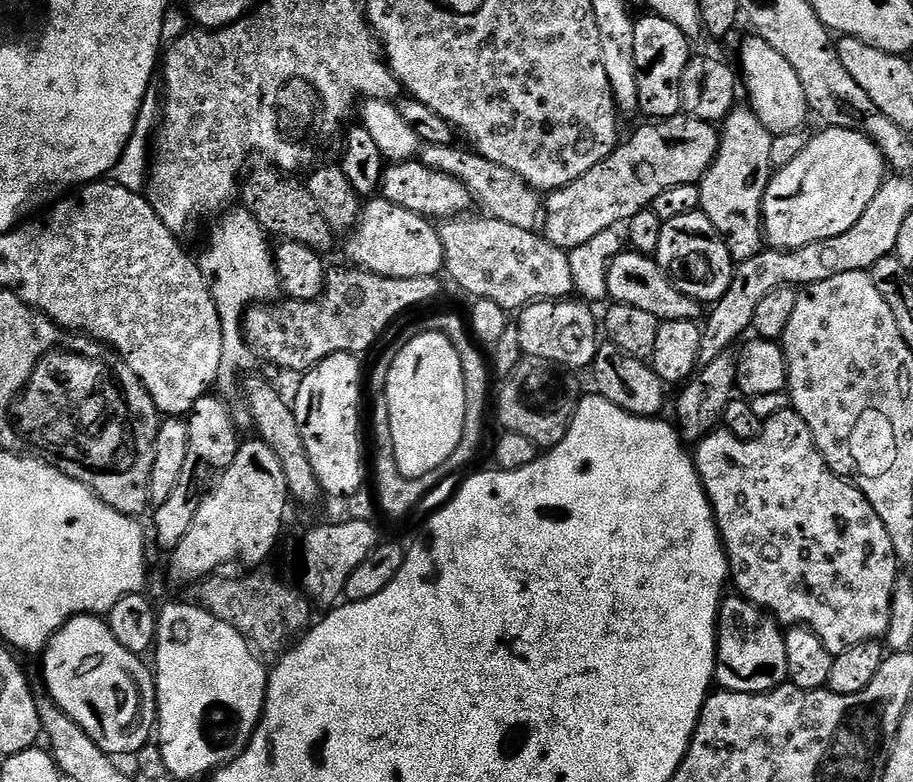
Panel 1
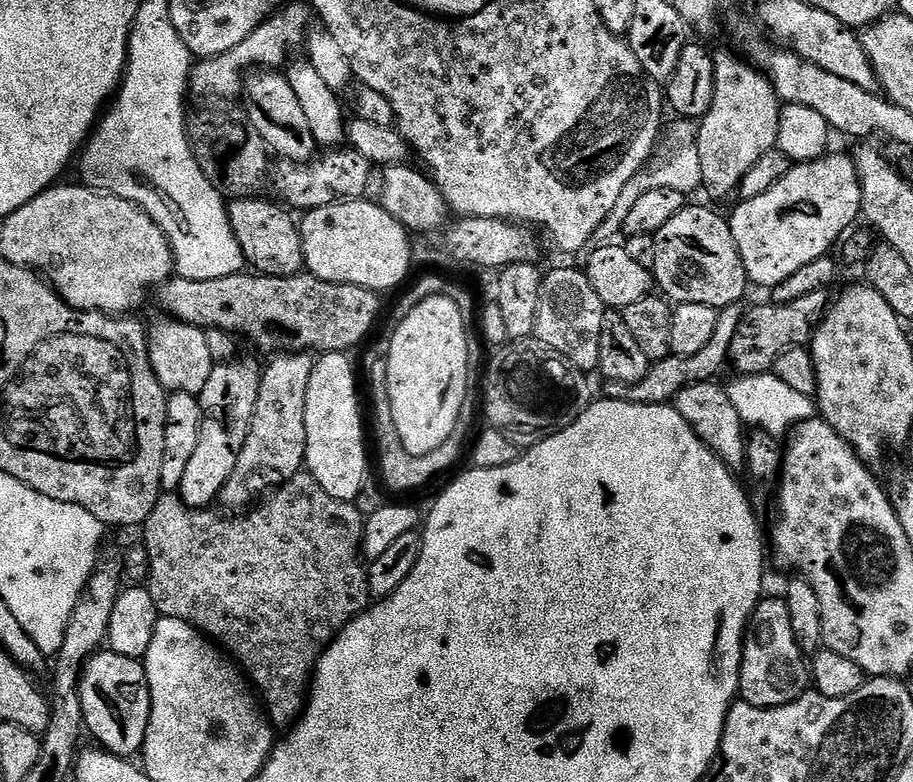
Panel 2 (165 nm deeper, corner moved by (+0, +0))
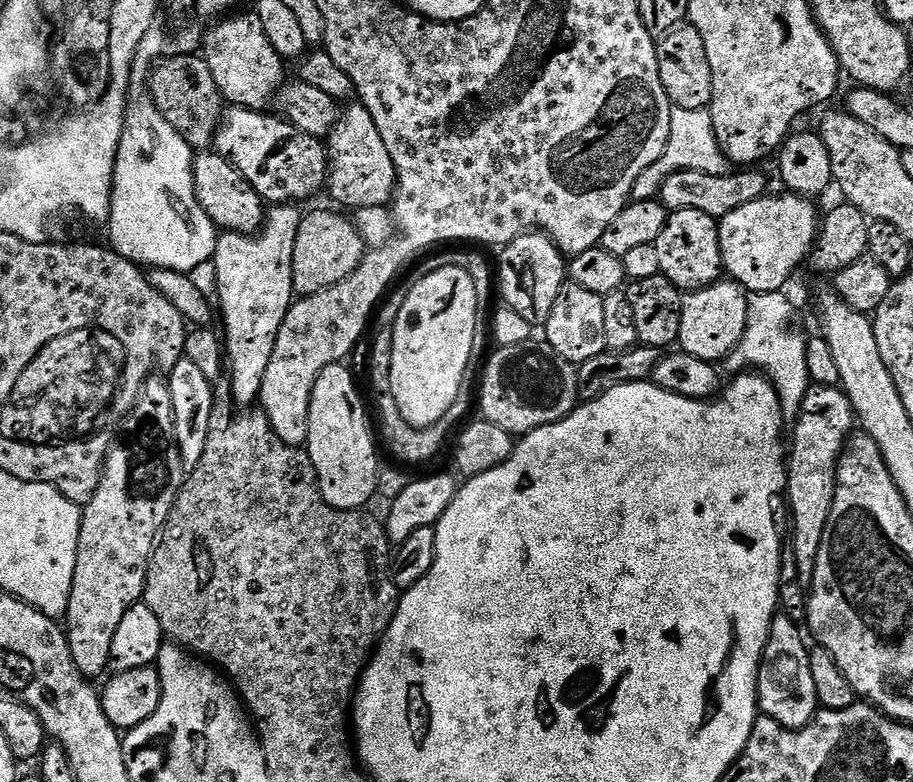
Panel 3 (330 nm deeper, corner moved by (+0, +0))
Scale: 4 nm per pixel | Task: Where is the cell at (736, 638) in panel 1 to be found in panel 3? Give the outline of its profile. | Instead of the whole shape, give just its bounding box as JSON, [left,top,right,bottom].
[758,614,821,728]

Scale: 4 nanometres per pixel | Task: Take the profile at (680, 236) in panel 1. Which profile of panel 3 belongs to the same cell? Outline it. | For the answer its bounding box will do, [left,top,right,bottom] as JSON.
[655,210,724,293]

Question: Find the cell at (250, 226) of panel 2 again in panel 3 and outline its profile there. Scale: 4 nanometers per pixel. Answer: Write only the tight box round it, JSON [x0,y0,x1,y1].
[192,150,266,236]

